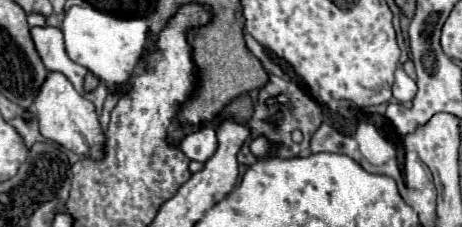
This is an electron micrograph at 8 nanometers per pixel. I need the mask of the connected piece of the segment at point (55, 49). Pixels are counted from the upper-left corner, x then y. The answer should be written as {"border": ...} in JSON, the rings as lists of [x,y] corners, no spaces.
{"border":[[[34,26],[34,28],[30,28],[30,34],[32,34],[32,40],[36,44],[36,50],[38,50],[46,70],[62,72],[72,82],[72,86],[80,94],[84,94],[82,82],[84,82],[84,76],[88,70],[84,66],[72,62],[66,56],[64,38],[62,38],[60,28],[56,28],[56,26]]]}

